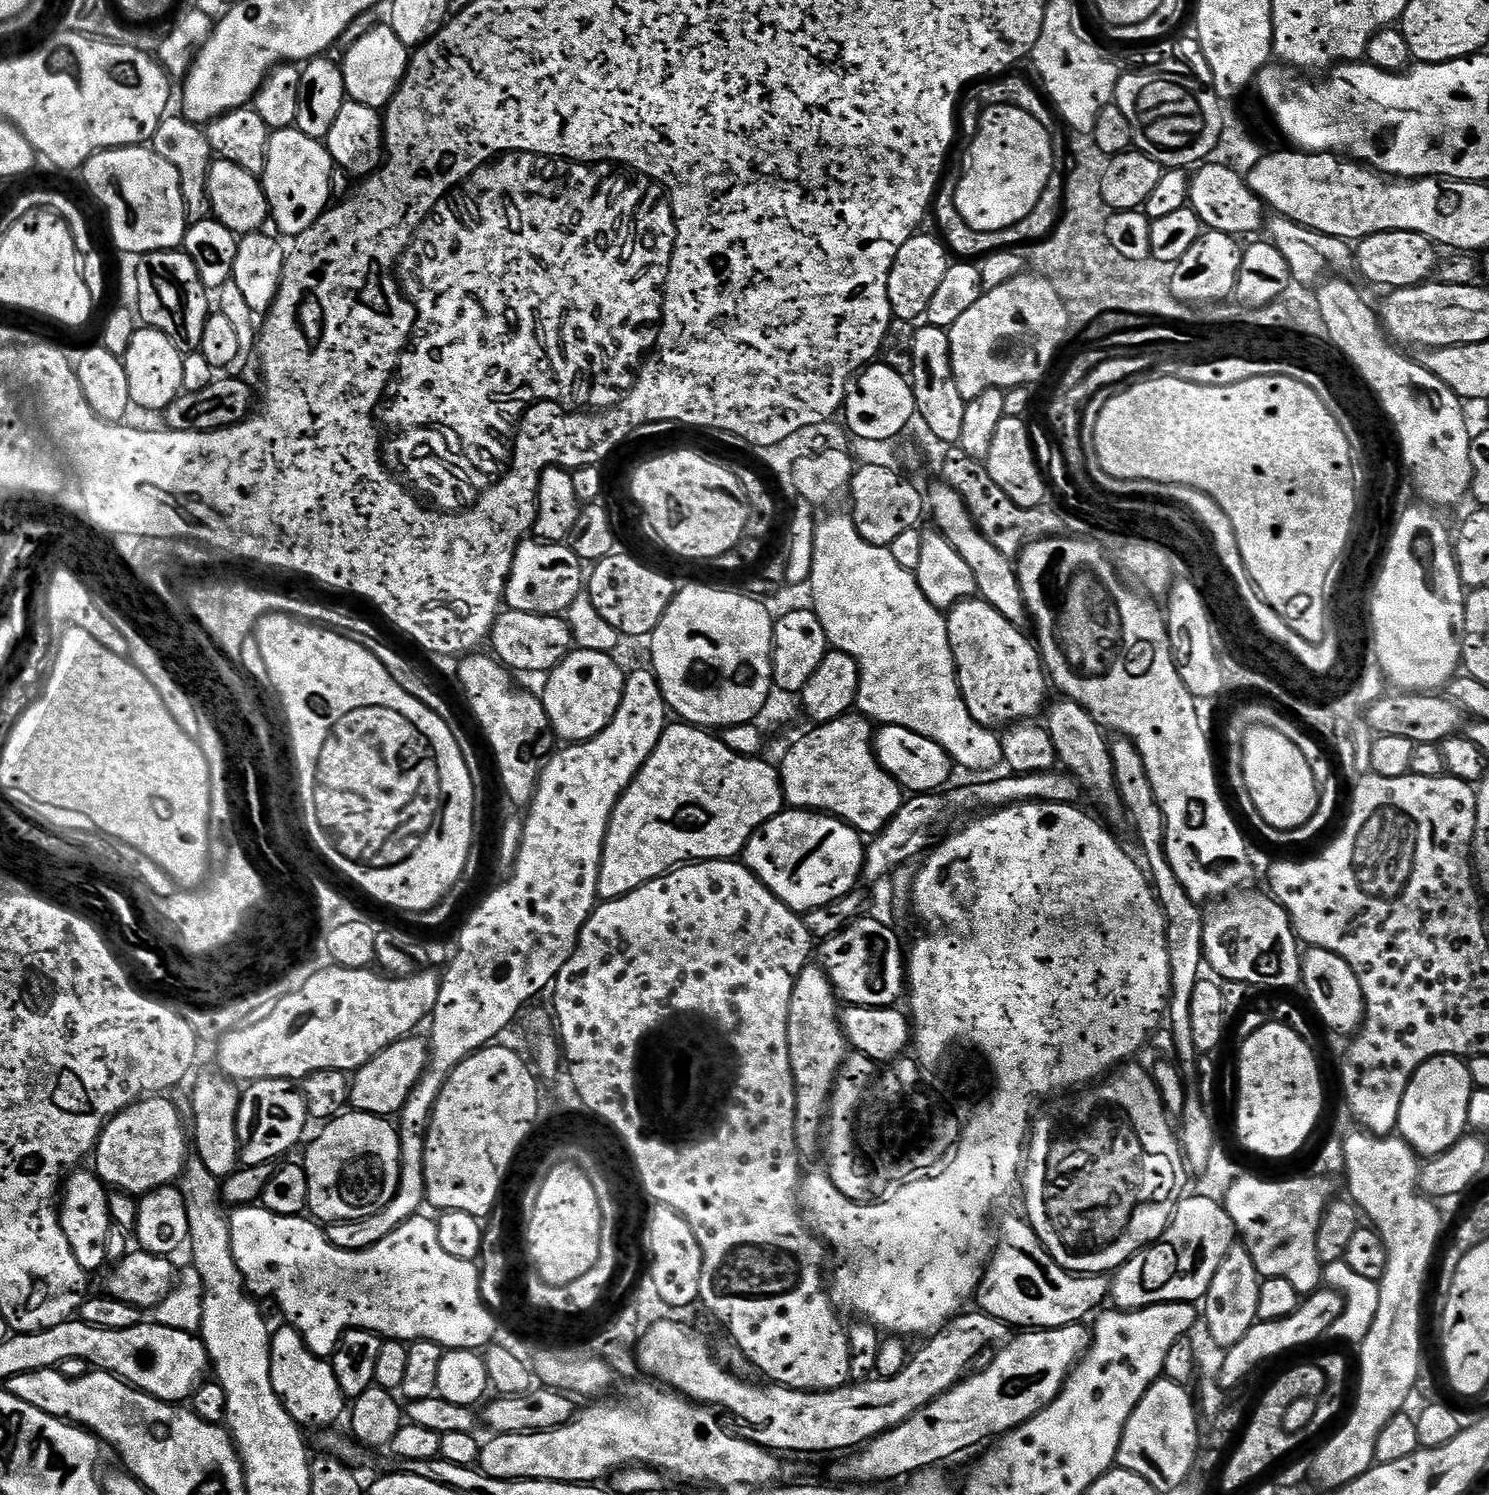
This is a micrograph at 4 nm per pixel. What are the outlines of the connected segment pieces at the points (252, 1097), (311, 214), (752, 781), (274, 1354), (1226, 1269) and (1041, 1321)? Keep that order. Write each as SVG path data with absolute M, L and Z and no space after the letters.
M253 1080L243 1089L238 1110L238 1142L240 1164L256 1168L260 1164L272 1164L284 1156L304 1136L310 1125L304 1093L290 1080Z
M294 126L277 128L269 135L268 161L262 173L262 183L268 199L271 223L276 223L275 231L281 237L295 238L302 235L310 230L310 226L314 226L314 222L318 222L323 212L328 211L334 200L333 171L327 143L302 134Z
M669 723L658 746L654 746L654 754L650 754L612 811L604 839L597 897L601 901L617 900L629 896L654 878L667 876L673 868L701 860L739 857L749 838L785 808L780 773L775 767L771 768L764 758L739 756L724 744L719 735L697 728L695 724Z
M291 1326L279 1328L271 1333L272 1349L270 1350L270 1382L274 1382L274 1394L290 1414L290 1418L301 1426L324 1430L336 1426L340 1415L346 1412L346 1397L334 1378L331 1363L323 1356L315 1356L300 1337L299 1332Z
M1234 1246L1226 1254L1222 1266L1218 1266L1218 1274L1214 1274L1214 1282L1210 1282L1210 1290L1202 1304L1202 1316L1208 1319L1208 1332L1212 1335L1212 1340L1216 1344L1221 1344L1221 1349L1227 1350L1232 1345L1237 1344L1250 1330L1253 1324L1257 1323L1258 1314L1258 1290L1260 1289L1261 1275L1254 1266L1254 1258L1243 1246Z
M1020 1218L1020 1220L1006 1221L1004 1233L999 1233L996 1251L992 1253L992 1258L984 1270L984 1277L980 1280L978 1308L987 1316L993 1316L994 1319L1013 1329L1065 1328L1068 1324L1081 1323L1085 1319L1083 1316L1091 1317L1101 1307L1099 1304L1103 1300L1107 1301L1109 1296L1110 1280L1107 1275L1068 1272L1044 1249L1044 1243L1037 1238L1035 1230L1027 1219Z

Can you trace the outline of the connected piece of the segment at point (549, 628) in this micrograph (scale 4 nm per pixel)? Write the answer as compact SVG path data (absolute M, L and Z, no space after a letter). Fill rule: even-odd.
M501 611L490 637L491 651L505 668L513 673L541 672L547 674L573 651L571 626L563 615L534 616L525 612Z

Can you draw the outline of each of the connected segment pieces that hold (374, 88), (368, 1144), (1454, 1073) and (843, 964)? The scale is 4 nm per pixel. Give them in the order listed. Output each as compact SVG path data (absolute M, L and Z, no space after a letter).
M389 24L375 27L360 38L342 58L345 95L360 105L370 106L376 111L385 109L400 88L411 60L410 49L401 41Z
M348 1110L321 1128L302 1159L308 1179L307 1211L320 1222L361 1220L381 1212L400 1185L397 1125L383 1116Z
M1461 1057L1430 1058L1430 1062L1418 1066L1410 1086L1406 1086L1406 1094L1402 1098L1402 1110L1398 1110L1398 1122L1396 1123L1399 1139L1405 1140L1421 1158L1441 1156L1444 1152L1449 1152L1458 1141L1464 1139L1469 1131L1468 1111L1473 1091L1467 1063Z
M859 917L847 928L828 940L821 941L816 950L819 967L837 992L837 997L851 1007L895 1007L906 990L907 967L904 949L897 934L874 918Z

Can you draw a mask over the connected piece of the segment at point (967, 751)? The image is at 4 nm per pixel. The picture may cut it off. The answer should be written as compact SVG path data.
M836 512L817 523L811 588L811 607L822 622L822 630L826 630L829 645L835 651L853 656L860 667L860 689L856 695L859 715L877 725L902 726L914 730L914 734L922 734L922 738L930 738L930 742L938 742L952 761L972 772L988 774L991 768L1004 764L1000 736L974 722L960 697L945 613L930 606L926 594L916 585L915 575L894 562L891 550L868 544L860 537L851 515Z

